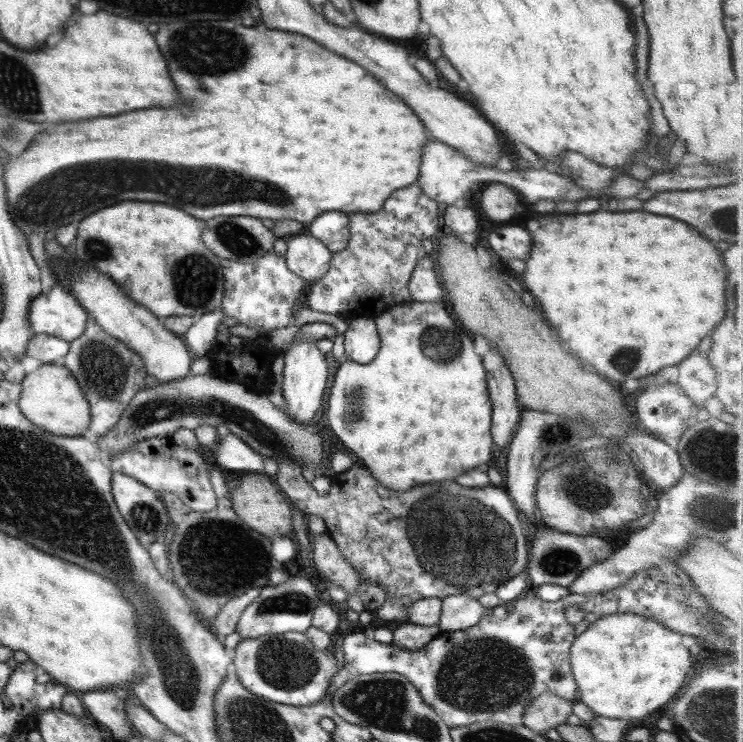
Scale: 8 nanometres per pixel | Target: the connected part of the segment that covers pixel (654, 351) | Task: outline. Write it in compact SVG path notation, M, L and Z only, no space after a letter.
M593 212L593 214L575 214L575 216L563 216L563 214L543 214L541 220L527 220L521 226L527 230L531 240L531 250L525 260L525 276L523 284L525 291L533 294L543 310L547 322L557 330L557 336L563 342L566 350L570 350L583 363L590 364L603 378L615 380L619 383L625 378L642 378L647 375L656 375L661 368L679 364L691 351L697 349L698 344L712 332L712 330L724 319L726 311L726 300L724 288L726 287L726 266L722 257L722 246L715 248L709 240L699 236L693 228L689 228L683 222L671 220L667 216L655 216L647 212Z

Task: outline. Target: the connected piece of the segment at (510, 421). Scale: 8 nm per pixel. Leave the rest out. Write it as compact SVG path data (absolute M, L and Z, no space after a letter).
M489 346L481 358L491 403L489 432L496 452L509 446L522 409L516 399L514 380L499 353Z

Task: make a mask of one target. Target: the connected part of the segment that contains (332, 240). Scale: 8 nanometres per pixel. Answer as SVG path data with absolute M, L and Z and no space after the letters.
M339 211L322 212L310 222L308 230L329 252L339 252L349 241L348 215Z

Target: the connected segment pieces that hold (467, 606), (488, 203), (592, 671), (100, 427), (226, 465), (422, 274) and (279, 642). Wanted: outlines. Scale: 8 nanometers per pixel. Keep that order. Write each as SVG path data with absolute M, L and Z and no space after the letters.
M465 593L452 594L440 599L440 617L437 626L441 631L460 631L473 626L489 609Z
M489 183L481 193L479 206L488 220L507 222L519 210L517 202L514 189L503 183Z
M615 613L605 615L597 620L594 620L583 632L579 633L579 636L575 637L575 640L569 648L571 672L574 676L574 681L577 682L576 690L579 691L581 696L583 696L579 702L583 702L585 706L589 706L589 708L591 708L593 713L597 714L597 716L603 716L603 718L608 719L621 718L621 720L629 720L633 722L633 720L639 720L639 718L643 718L643 716L647 716L647 714L655 712L655 710L657 710L657 706L663 706L665 702L669 702L669 700L673 698L673 694L681 688L681 684L683 684L685 676L687 676L688 680L694 668L691 656L689 655L689 652L685 650L685 647L681 646L680 640L681 636L679 636L679 634L669 632L667 628L663 628L663 626L661 626L661 624L659 624L656 620L645 618L644 616L634 615L631 613Z
M89 316L82 333L68 342L68 351L60 363L70 372L88 402L88 429L97 437L112 430L129 401L145 386L147 373L143 359L122 342L108 335Z
M230 432L212 448L213 465L218 469L263 474L263 458L233 433Z
M433 255L419 258L411 271L407 290L411 301L428 303L443 300L442 285L435 271Z
M303 633L267 634L252 640L240 640L231 659L233 673L245 690L259 698L294 707L307 706L324 700L330 678L335 676L340 668L328 648L325 651L315 650Z

